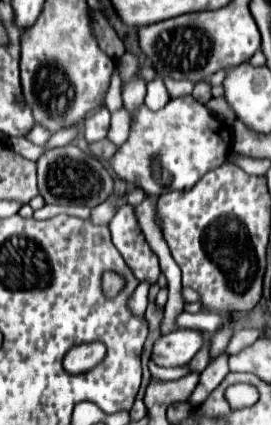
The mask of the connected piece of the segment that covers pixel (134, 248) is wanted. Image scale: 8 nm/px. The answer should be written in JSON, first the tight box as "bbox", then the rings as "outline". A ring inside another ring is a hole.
{"bbox":[110,203,160,281],"outline":[[[122,203],[110,223],[112,231],[112,243],[122,253],[128,267],[134,271],[138,281],[154,279],[160,275],[156,253],[148,247],[144,233],[140,231],[140,225],[136,223],[134,207],[128,203]]]}

